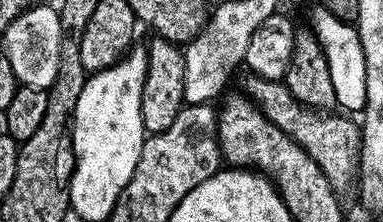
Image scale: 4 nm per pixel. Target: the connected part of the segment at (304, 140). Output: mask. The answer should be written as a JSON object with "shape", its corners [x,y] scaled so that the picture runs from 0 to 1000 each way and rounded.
{"shape":[[[661,351],[653,365],[645,401],[650,446],[679,486],[700,541],[728,568],[728,586],[739,586],[739,604],[757,613],[802,685],[822,748],[833,748],[833,766],[854,784],[854,820],[864,820],[872,865],[898,874],[919,847],[924,860],[943,752],[943,586],[935,545],[901,514],[833,505],[822,486],[791,477],[731,360]]]}

